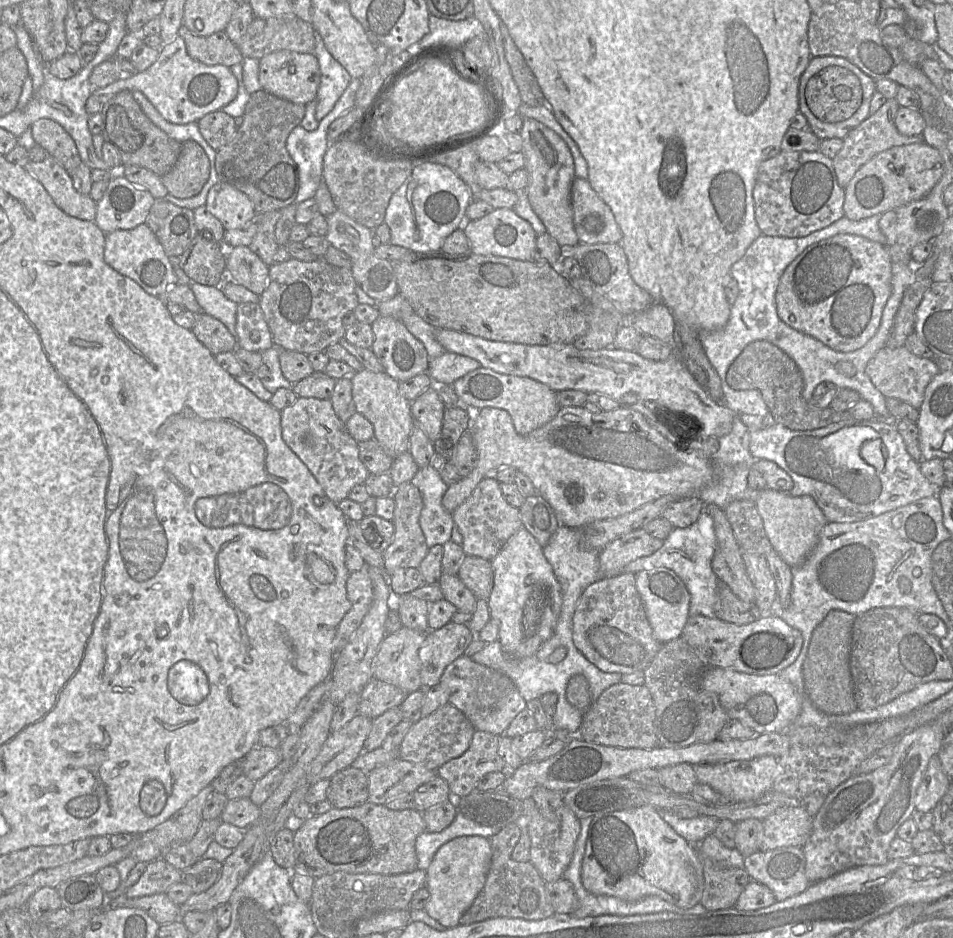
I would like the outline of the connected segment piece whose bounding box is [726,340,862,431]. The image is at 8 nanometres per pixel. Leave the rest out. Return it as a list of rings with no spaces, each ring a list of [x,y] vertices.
[[[765,340],[754,341],[745,347],[730,365],[726,380],[735,390],[758,390],[775,422],[791,430],[814,430],[841,421],[862,421],[854,419],[848,411],[811,407],[802,395],[804,380],[797,364],[783,350]]]

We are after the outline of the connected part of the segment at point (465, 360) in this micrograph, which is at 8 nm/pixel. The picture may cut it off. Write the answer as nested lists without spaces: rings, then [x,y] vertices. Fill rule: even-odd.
[[[452,352],[431,359],[427,373],[434,384],[452,385],[457,379],[481,367],[478,361]]]

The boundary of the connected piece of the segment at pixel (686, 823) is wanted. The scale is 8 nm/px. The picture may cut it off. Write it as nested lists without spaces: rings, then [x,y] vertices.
[[[657,809],[663,820],[690,844],[698,844],[705,837],[714,834],[719,819],[707,815],[679,818],[668,810]]]

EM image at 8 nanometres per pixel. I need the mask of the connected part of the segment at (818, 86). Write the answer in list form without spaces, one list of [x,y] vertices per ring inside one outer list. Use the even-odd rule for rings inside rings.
[[[823,67],[805,88],[805,100],[813,115],[822,122],[837,123],[850,118],[863,97],[858,77],[844,67]]]

